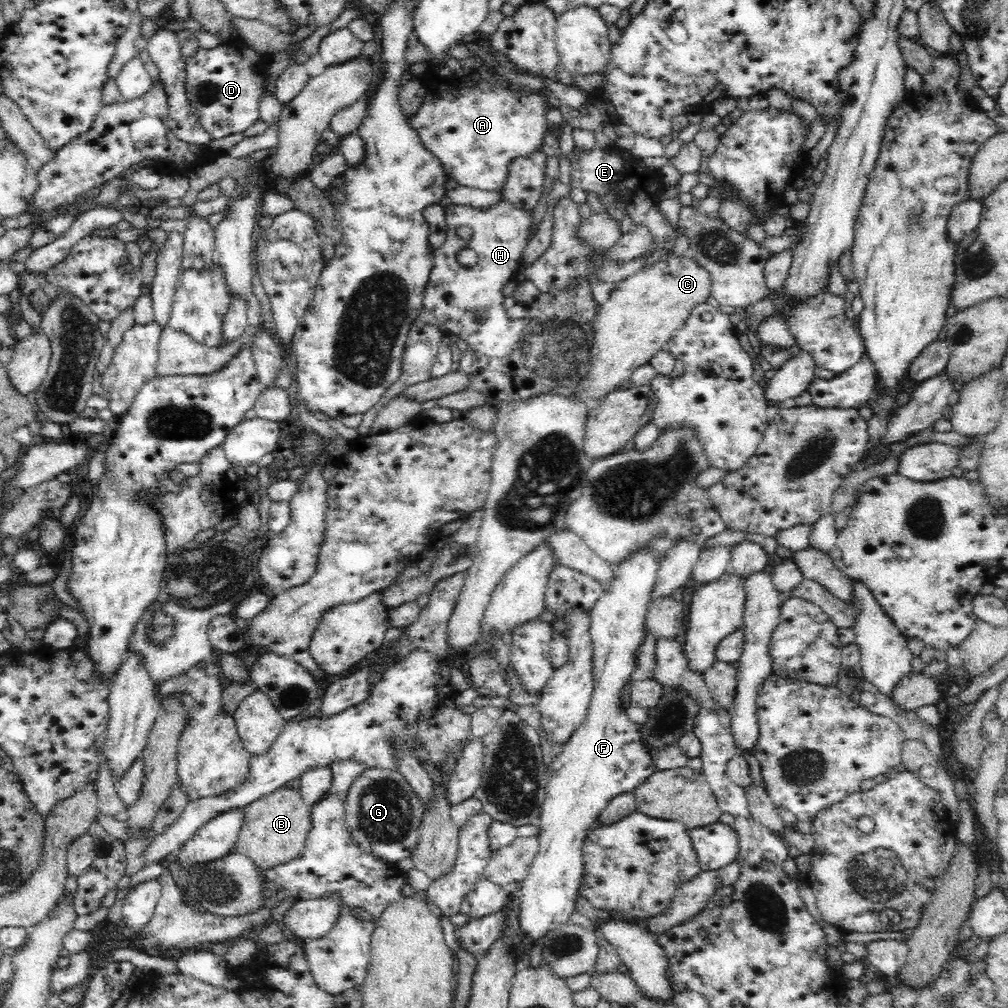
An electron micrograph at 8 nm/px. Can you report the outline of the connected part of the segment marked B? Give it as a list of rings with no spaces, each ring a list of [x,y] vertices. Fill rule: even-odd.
[[[289,787],[278,788],[278,790],[260,797],[244,807],[244,820],[242,828],[238,832],[238,838],[231,851],[234,853],[245,854],[254,861],[256,867],[261,871],[279,866],[282,863],[290,862],[304,850],[306,836],[311,829],[311,809],[300,796],[296,789]]]

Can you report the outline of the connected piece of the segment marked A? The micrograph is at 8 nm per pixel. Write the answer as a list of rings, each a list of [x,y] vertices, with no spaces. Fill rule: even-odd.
[[[474,54],[474,57],[467,57],[465,59],[456,59],[456,58],[448,58],[440,68],[435,68],[435,66],[431,66],[431,68],[427,68],[422,75],[417,78],[424,83],[426,86],[426,96],[420,109],[417,111],[417,114],[414,117],[407,117],[407,122],[410,123],[420,136],[422,144],[427,150],[430,150],[432,154],[442,162],[445,174],[447,175],[448,180],[454,180],[460,186],[468,186],[470,188],[478,188],[479,190],[486,191],[498,191],[502,190],[502,186],[506,184],[506,178],[508,176],[508,166],[510,166],[510,162],[514,160],[514,158],[518,158],[521,156],[526,156],[530,154],[534,154],[534,152],[540,152],[542,150],[542,140],[544,140],[544,136],[546,136],[546,132],[548,132],[548,121],[546,121],[546,112],[548,112],[548,102],[553,101],[548,96],[544,95],[541,91],[531,90],[526,93],[522,93],[522,91],[516,91],[516,89],[511,89],[509,87],[510,81],[508,79],[499,79],[498,75],[490,69],[490,67],[486,67],[484,63],[481,61],[480,57]]]

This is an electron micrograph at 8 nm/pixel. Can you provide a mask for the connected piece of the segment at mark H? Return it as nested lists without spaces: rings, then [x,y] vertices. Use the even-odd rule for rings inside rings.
[[[500,200],[488,209],[452,203],[444,210],[447,238],[434,252],[434,268],[424,288],[423,306],[434,312],[445,333],[464,340],[480,355],[508,356],[516,348],[526,323],[523,319],[512,320],[508,316],[506,307],[502,305],[505,298],[502,288],[515,279],[522,266],[522,252],[532,238],[533,213],[507,200]],[[460,226],[472,228],[471,241],[459,238]],[[462,249],[474,249],[478,253],[479,259],[474,266],[466,267],[458,263],[457,255]]]

